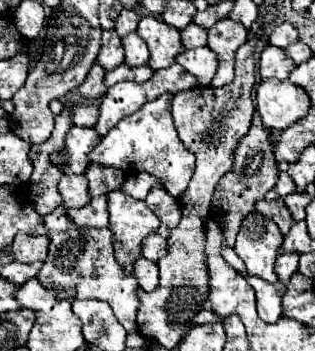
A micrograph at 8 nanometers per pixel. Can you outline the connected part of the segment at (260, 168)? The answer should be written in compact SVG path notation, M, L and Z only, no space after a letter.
M252 124L248 134L242 138L242 142L236 148L232 170L222 176L222 180L218 182L218 188L214 192L214 200L212 200L212 204L214 204L212 216L218 218L228 246L232 246L236 242L236 234L238 234L242 220L250 212L254 212L256 200L262 200L266 196L266 192L270 188L274 188L276 178L278 178L278 164L272 154L270 132Z

